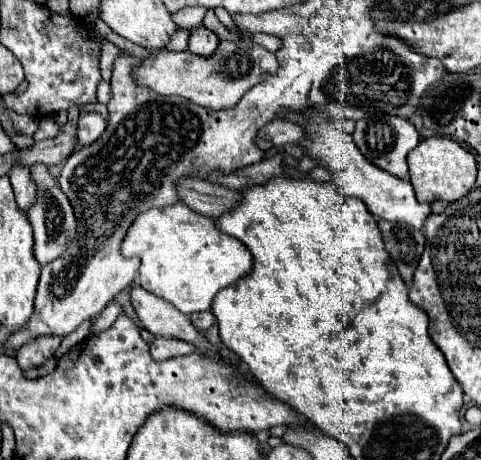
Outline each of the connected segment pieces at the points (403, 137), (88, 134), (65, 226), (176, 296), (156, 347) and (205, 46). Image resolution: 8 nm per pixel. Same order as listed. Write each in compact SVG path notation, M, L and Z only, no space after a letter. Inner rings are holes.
M383 117L379 121L359 119L355 123L353 141L359 147L359 151L365 155L367 161L371 161L373 165L381 167L383 171L387 171L387 173L391 173L395 177L409 179L407 155L409 155L411 149L415 149L419 145L419 133L407 119L401 119L401 117Z
M81 113L77 123L79 145L93 143L105 131L105 119L99 113Z
M35 163L31 167L31 179L37 187L37 197L35 197L33 205L28 210L28 219L33 229L33 235L35 235L35 259L41 265L47 265L49 261L61 257L69 249L71 241L75 239L77 219L75 219L75 213L73 213L73 207L71 207L67 195L61 191L57 175L51 171L49 165ZM45 221L51 221L51 237L49 237Z
M175 203L169 207L161 207L161 209L147 209L147 211L139 213L123 237L121 255L139 257L141 259L139 285L143 289L147 289L149 293L169 301L185 315L211 309L213 297L223 287L227 287L227 285L235 283L237 279L241 279L243 275L247 275L251 269L251 253L241 241L237 241L235 237L229 237L225 233L219 233L215 229L213 219L209 219L205 215L197 215L195 211L189 211L189 207L185 207L183 203Z
M155 337L155 341L151 343L151 357L155 361L167 361L167 359L187 355L187 353L195 353L195 345L181 339Z
M201 25L201 27L197 27L197 29L193 29L193 31L189 33L189 47L187 47L187 49L189 49L191 53L209 57L209 55L215 53L217 45L219 45L217 33L211 31L211 29L207 29L205 25Z

